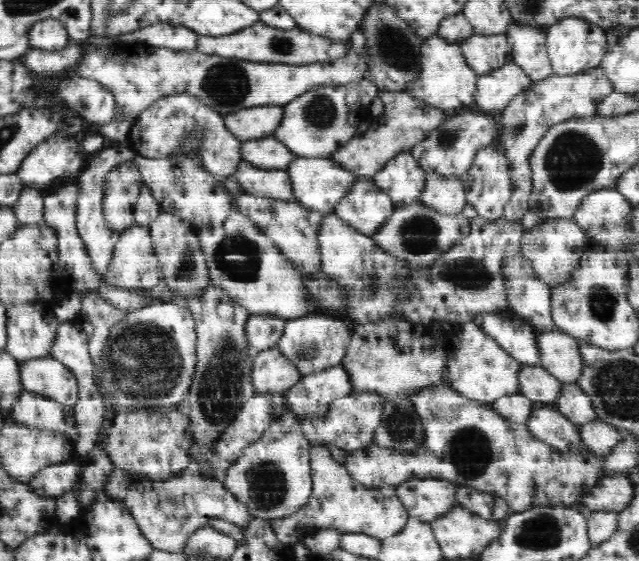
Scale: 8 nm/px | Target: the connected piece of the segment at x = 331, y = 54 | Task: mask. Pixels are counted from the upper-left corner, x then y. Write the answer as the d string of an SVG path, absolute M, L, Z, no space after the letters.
M263 21L253 24L251 28L245 28L228 35L208 37L197 36L196 50L202 53L215 54L219 56L229 56L243 58L243 60L262 63L283 63L304 65L314 61L334 61L340 58L350 48L349 44L343 41L335 41L311 34L306 30L293 28L291 30L281 30L265 24Z

